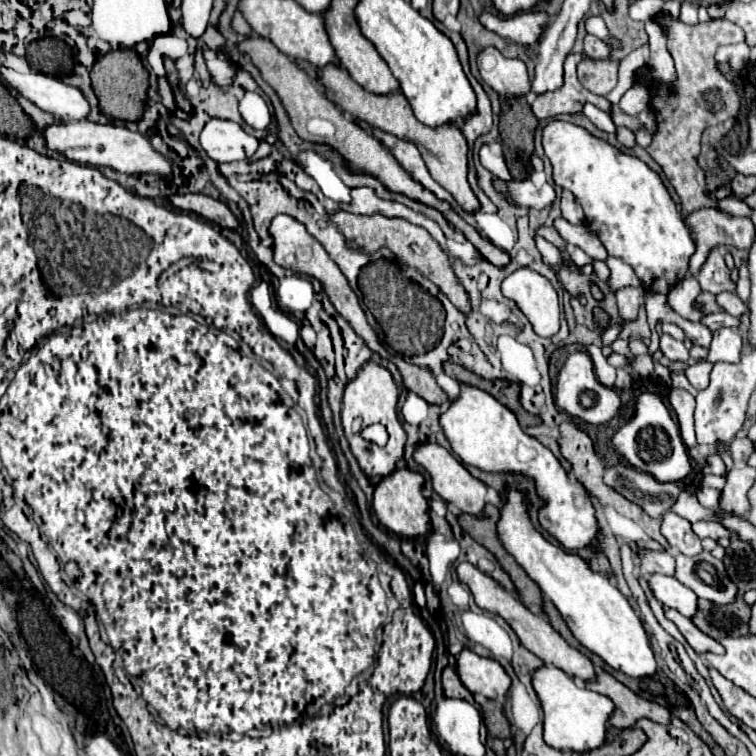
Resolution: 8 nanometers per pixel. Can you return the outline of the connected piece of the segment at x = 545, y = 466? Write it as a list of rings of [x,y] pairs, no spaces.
[[[459,383],[459,393],[449,399],[447,411],[439,415],[439,425],[449,439],[451,449],[461,457],[463,463],[475,465],[483,471],[509,471],[531,477],[537,485],[537,493],[547,503],[539,511],[539,523],[565,549],[577,551],[589,543],[595,543],[597,521],[585,487],[579,481],[567,477],[565,469],[547,447],[523,433],[515,415],[495,397],[479,387]]]

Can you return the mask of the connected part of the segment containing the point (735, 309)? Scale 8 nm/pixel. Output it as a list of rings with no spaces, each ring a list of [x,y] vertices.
[[[719,293],[717,295],[717,305],[733,317],[739,317],[741,313],[747,313],[747,305],[735,293]]]

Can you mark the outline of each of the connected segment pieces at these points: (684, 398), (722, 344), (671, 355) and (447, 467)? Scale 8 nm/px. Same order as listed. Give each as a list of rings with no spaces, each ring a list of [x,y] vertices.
[[[671,389],[669,403],[677,413],[679,425],[681,425],[681,437],[687,447],[695,445],[695,433],[693,433],[693,409],[695,409],[695,397],[687,393],[685,389]]]
[[[721,327],[715,331],[715,341],[711,341],[709,355],[705,357],[705,361],[709,361],[709,363],[715,363],[715,361],[737,363],[741,345],[743,345],[743,341],[735,329]]]
[[[661,335],[659,349],[669,361],[687,361],[689,359],[689,349],[683,343],[675,341],[671,335]]]
[[[417,443],[415,451],[413,451],[413,459],[417,465],[421,465],[429,477],[431,477],[431,485],[433,491],[447,503],[455,503],[455,507],[463,513],[471,513],[471,515],[481,515],[481,509],[485,505],[485,495],[487,495],[487,487],[485,483],[481,483],[479,479],[475,479],[447,449],[443,449],[437,443]]]

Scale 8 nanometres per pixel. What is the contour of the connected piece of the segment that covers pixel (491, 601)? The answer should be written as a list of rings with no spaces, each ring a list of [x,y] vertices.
[[[459,563],[459,565],[455,567],[455,571],[457,571],[459,581],[463,581],[463,583],[471,589],[471,593],[473,593],[473,597],[475,597],[475,603],[477,603],[481,609],[485,609],[485,611],[497,613],[499,617],[503,617],[503,619],[513,627],[513,631],[517,633],[519,641],[521,641],[531,653],[535,653],[545,665],[559,667],[559,669],[563,669],[569,677],[577,677],[577,679],[583,679],[583,681],[593,679],[593,673],[595,673],[593,663],[591,663],[583,653],[579,653],[577,649],[573,649],[573,647],[551,627],[551,623],[549,623],[545,617],[533,615],[527,607],[523,607],[523,605],[515,599],[513,593],[507,593],[499,583],[495,583],[491,577],[487,577],[483,571],[479,571],[475,565],[471,565],[471,563]]]

